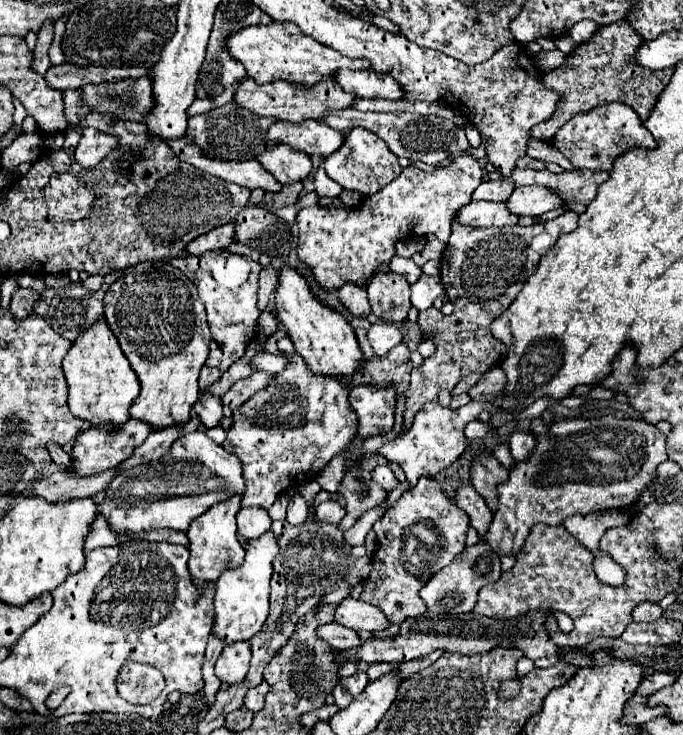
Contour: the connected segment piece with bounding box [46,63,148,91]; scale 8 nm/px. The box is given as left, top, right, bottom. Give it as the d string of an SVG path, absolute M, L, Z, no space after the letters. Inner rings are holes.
M62 63L56 67L50 67L46 71L46 83L52 89L66 91L66 89L78 89L82 85L90 83L102 83L110 79L126 79L126 77L142 77L148 75L142 67L118 67L118 69L104 69L104 67L74 67L70 63Z

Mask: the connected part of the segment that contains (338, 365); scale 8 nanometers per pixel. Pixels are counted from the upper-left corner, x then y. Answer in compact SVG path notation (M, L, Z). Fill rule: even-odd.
M284 265L280 271L278 289L274 293L274 311L288 329L298 355L304 357L310 371L314 371L316 375L342 375L346 377L346 381L350 381L354 367L358 367L358 363L362 361L362 351L350 323L342 313L324 305L312 293L306 277L302 277L290 265Z

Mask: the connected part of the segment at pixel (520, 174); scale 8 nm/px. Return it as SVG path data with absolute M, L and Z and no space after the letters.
M514 169L512 181L516 187L520 185L544 185L552 189L562 199L562 209L570 209L570 205L580 203L588 205L594 201L598 187L608 179L608 171L590 171L590 169L574 169L564 171L562 175L554 175L550 171L534 171L534 169Z

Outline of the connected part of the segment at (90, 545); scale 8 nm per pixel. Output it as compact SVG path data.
M98 515L90 535L86 537L86 551L92 551L92 549L98 549L98 547L104 547L104 545L120 545L124 543L126 539L114 539L114 533L106 527L106 519L102 519L102 515Z

